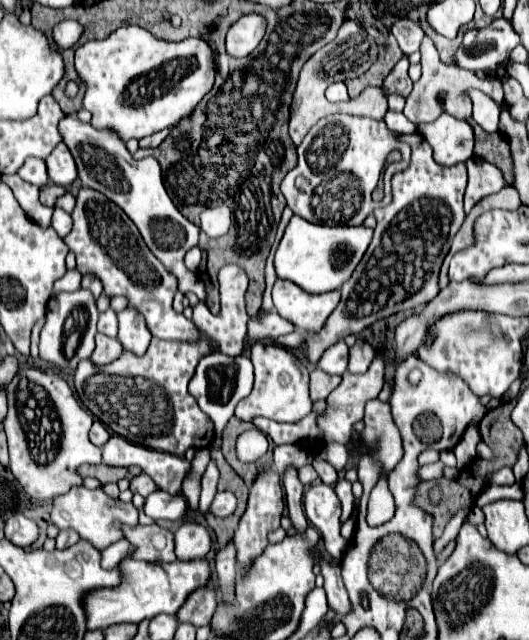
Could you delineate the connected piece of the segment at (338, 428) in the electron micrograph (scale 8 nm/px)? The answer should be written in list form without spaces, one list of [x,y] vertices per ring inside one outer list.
[[[382,355],[374,359],[374,363],[370,365],[370,369],[362,375],[352,375],[352,373],[344,373],[342,375],[342,383],[328,395],[326,399],[326,409],[318,415],[318,429],[320,429],[320,437],[322,437],[322,449],[318,453],[318,461],[326,461],[326,447],[330,443],[340,443],[340,445],[348,445],[348,441],[352,439],[352,425],[356,421],[362,419],[364,415],[364,405],[370,399],[376,399],[378,393],[382,391],[384,385],[384,359]]]

